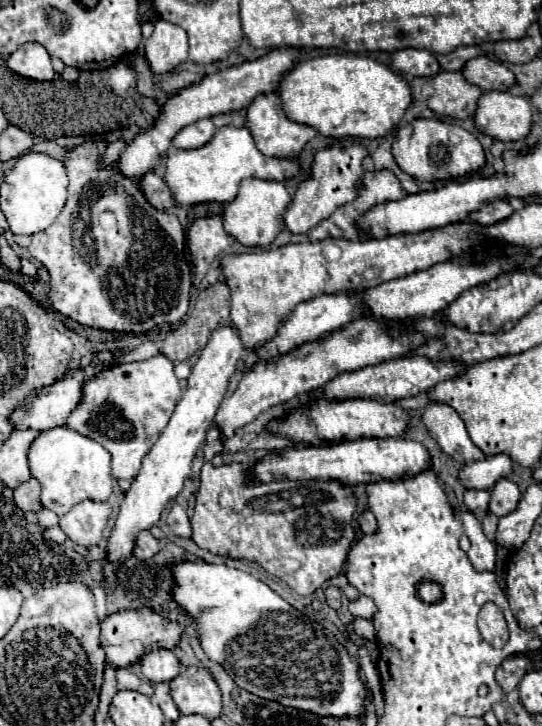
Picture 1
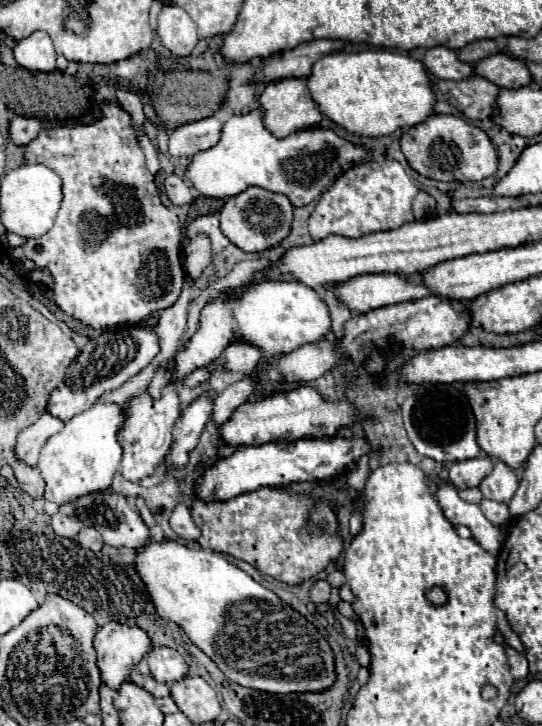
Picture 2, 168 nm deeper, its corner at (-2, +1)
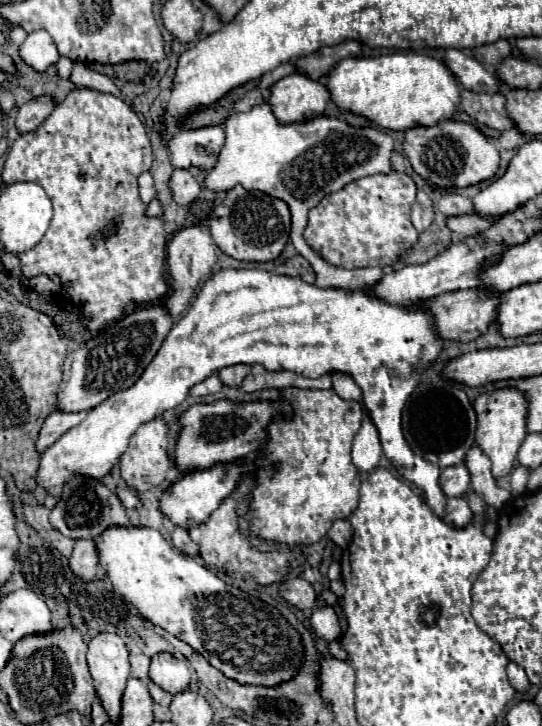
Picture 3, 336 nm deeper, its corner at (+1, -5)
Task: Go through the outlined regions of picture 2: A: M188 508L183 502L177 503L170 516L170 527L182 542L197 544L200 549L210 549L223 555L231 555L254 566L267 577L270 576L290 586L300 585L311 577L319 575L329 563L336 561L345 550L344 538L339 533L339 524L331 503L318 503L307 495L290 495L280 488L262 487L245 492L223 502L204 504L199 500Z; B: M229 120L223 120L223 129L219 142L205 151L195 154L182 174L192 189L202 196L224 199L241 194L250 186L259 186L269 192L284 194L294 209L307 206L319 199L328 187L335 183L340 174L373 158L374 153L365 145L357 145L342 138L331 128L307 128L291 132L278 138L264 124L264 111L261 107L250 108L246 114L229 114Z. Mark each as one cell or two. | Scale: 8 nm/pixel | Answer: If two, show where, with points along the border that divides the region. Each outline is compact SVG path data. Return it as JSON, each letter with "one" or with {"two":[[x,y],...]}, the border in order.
{"A":{"two":[[190,508],[192,520],[200,531],[197,543]]},"B":"one"}

